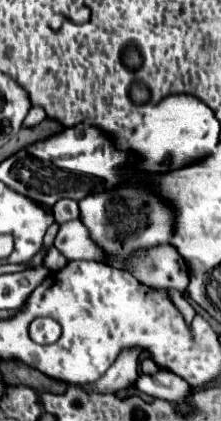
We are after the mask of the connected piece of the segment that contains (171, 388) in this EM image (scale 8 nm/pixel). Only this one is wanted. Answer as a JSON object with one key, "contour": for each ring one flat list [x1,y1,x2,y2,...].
{"contour":[[160,369,154,375,140,373,136,387,140,393,146,393,154,399,164,399,176,405,184,405,186,399,190,397,190,385,178,375,172,375,170,371,164,371,164,369]]}

